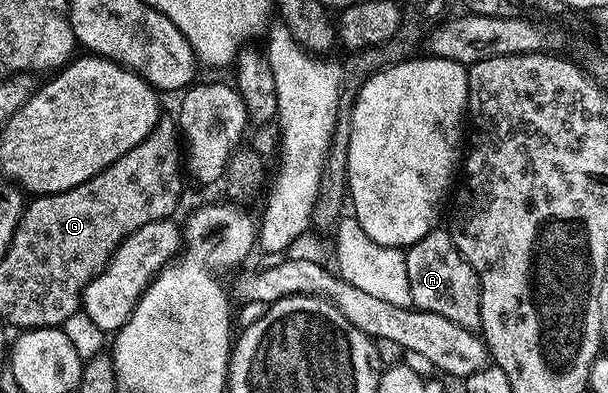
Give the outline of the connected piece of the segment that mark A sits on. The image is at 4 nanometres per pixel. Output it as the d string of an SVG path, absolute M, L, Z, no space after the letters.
M437 228L422 240L407 247L406 276L410 276L412 306L418 310L446 316L454 324L467 330L480 329L480 281L474 268L458 252L447 229Z

